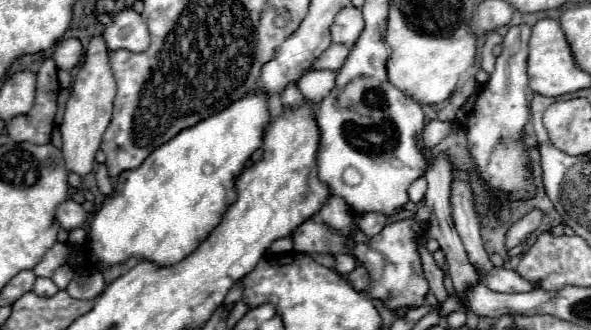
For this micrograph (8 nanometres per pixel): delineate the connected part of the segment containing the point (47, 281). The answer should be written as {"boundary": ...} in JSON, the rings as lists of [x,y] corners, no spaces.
{"boundary":[[[37,278],[33,284],[33,292],[37,296],[55,296],[59,292],[59,288],[53,284],[51,278]]]}

